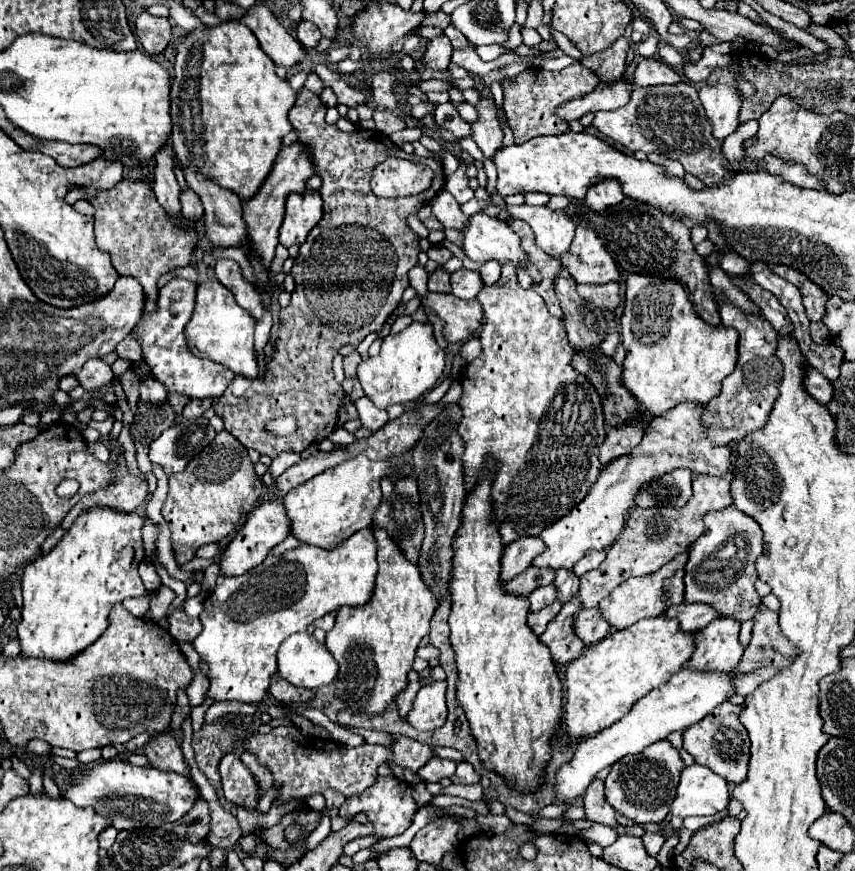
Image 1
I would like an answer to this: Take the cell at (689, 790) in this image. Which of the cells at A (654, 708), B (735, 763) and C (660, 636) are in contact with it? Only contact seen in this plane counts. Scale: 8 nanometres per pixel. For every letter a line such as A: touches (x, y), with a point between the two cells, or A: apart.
A: apart
B: touches (715, 772)
C: apart

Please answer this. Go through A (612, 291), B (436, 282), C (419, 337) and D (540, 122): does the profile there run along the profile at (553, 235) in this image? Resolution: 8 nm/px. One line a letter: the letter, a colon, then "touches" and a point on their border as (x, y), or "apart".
A: apart
B: apart
C: apart
D: apart

